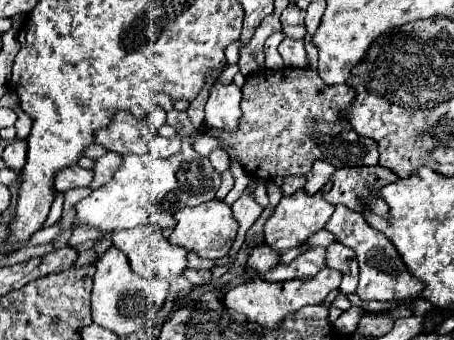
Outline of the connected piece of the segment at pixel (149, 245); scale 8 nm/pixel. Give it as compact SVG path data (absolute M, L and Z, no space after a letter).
M139 227L139 229L129 229L129 231L117 231L111 235L111 241L115 243L115 247L119 247L129 257L129 265L135 275L167 281L169 283L167 297L171 297L175 301L189 297L193 285L183 277L183 271L187 267L187 251L181 247L173 247L157 227Z

